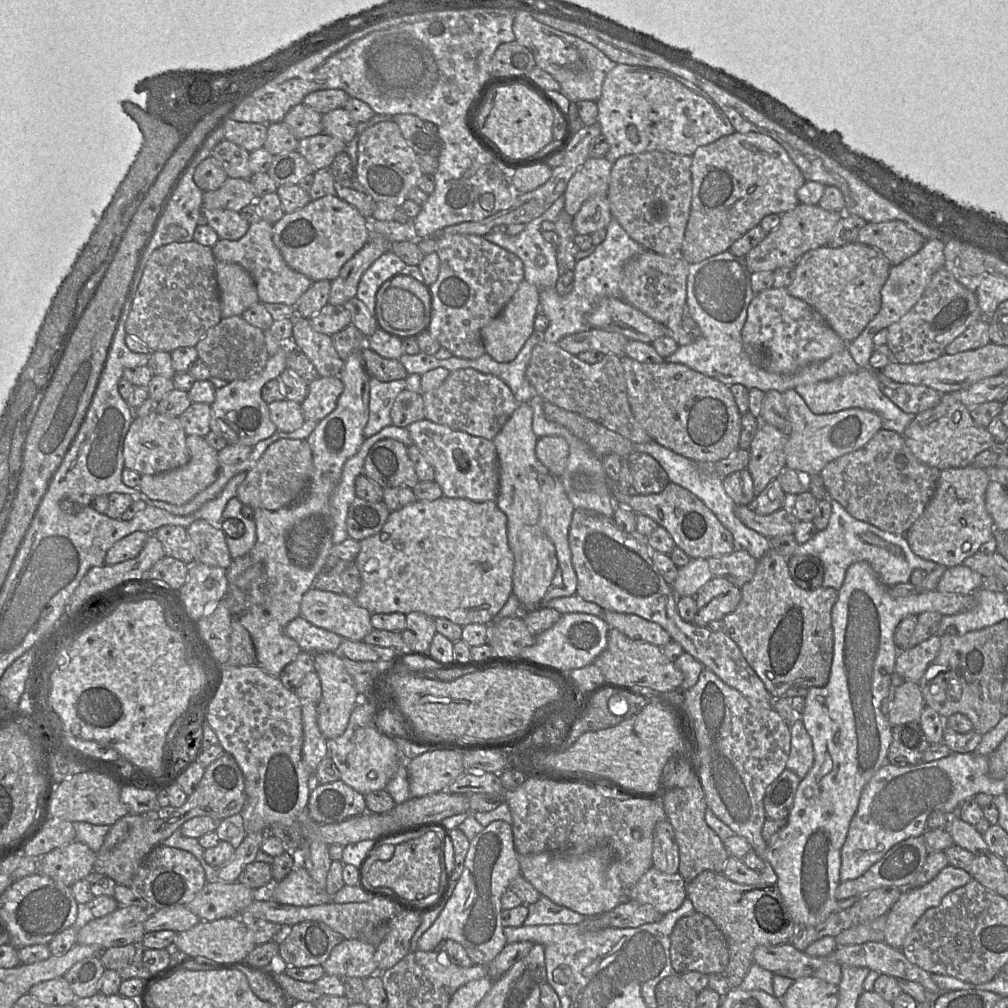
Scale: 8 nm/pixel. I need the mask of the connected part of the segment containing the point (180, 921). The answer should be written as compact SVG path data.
M185 905L153 909L144 923L145 932L172 930L182 932L197 925L201 919Z

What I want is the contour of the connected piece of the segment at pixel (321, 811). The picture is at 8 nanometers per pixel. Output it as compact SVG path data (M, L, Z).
M312 779L307 813L320 824L339 823L367 812L364 796L341 779L328 784L313 784Z

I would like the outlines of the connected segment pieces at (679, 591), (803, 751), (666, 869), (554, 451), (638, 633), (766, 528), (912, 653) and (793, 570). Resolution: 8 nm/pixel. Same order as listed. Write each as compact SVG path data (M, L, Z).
M691 559L687 565L678 568L678 575L671 588L677 597L695 597L713 577L707 559Z
M798 712L799 718L790 726L791 747L786 769L803 779L813 766L815 757L813 743L804 727L801 714L802 712Z
M668 819L658 822L653 834L653 867L667 874L679 870L679 847Z
M558 436L538 438L535 452L537 459L550 473L557 477L562 475L569 456L569 446L564 438Z
M604 610L603 620L610 628L616 628L629 638L642 640L660 648L671 641L670 635L659 624L635 614Z
M737 505L735 514L747 527L768 539L793 535L799 522L789 506L769 515L760 515L755 513L750 506Z
M935 634L914 647L899 650L894 672L903 681L918 683L937 656L940 646L941 635Z
M792 555L787 565L794 582L805 590L822 587L824 567L822 561L811 555Z

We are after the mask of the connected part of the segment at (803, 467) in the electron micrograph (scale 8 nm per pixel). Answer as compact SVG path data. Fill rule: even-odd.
M794 389L782 393L782 396L789 419L789 433L786 434L785 443L786 468L796 470L804 477L817 475L831 461L862 448L882 429L881 417L873 411L851 408L836 413L816 415Z

